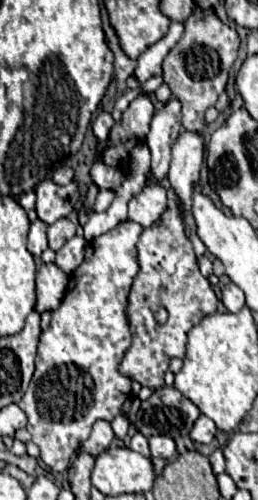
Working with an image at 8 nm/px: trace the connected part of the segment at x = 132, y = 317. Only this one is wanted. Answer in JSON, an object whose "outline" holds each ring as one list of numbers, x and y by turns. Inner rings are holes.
{"outline":[[169,203,167,211,157,219,155,225,147,227,139,235,137,243,139,273,131,283,127,297,127,319,131,327,131,347,119,363,119,373,139,381,145,387,159,389,165,385,163,377,173,357,185,357,187,333,201,317,217,309,217,295,213,293,207,277,201,275,195,259,191,241,185,237,183,213,175,203],[165,307,169,319,165,325,157,325,153,313]]}

